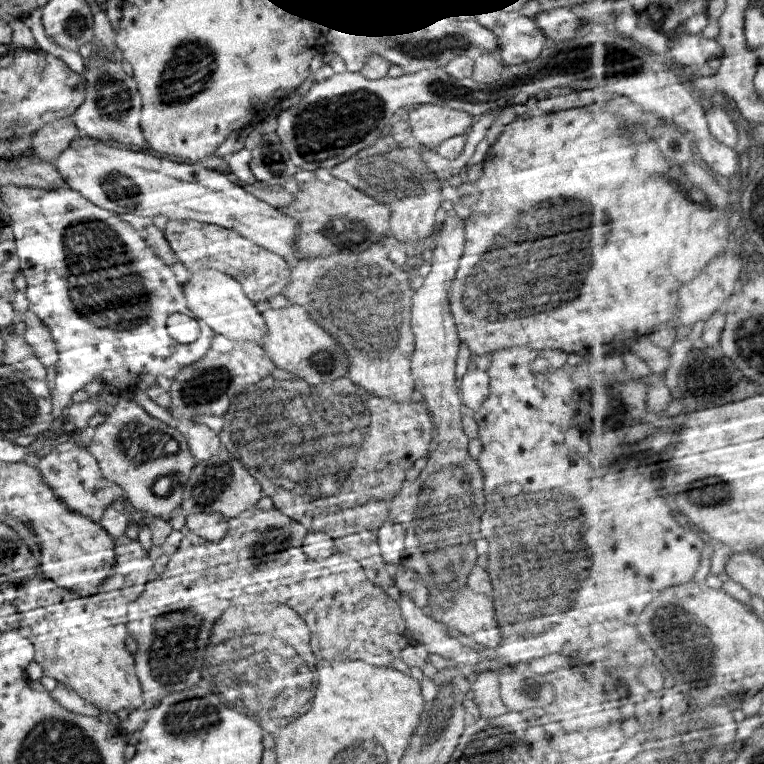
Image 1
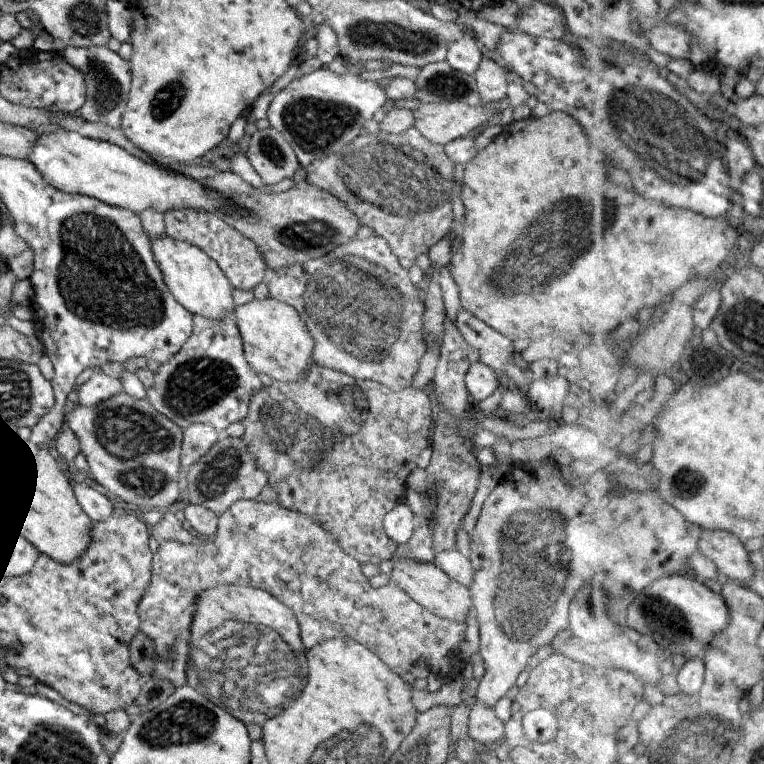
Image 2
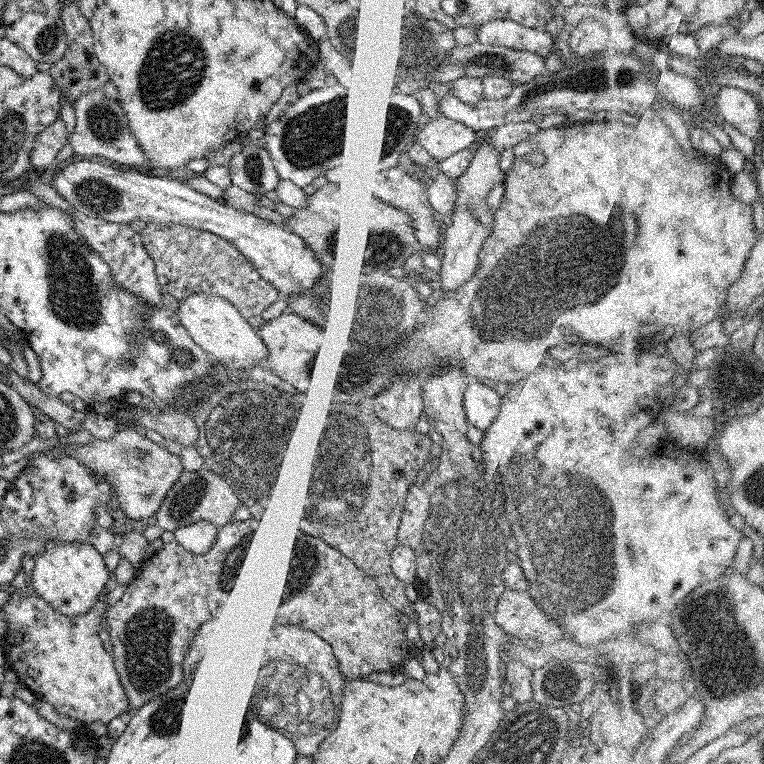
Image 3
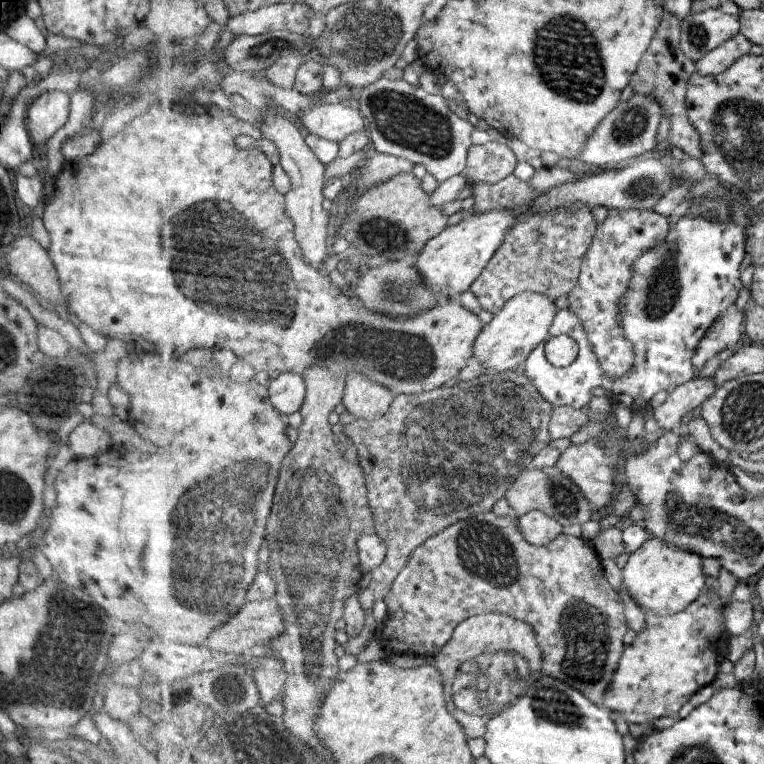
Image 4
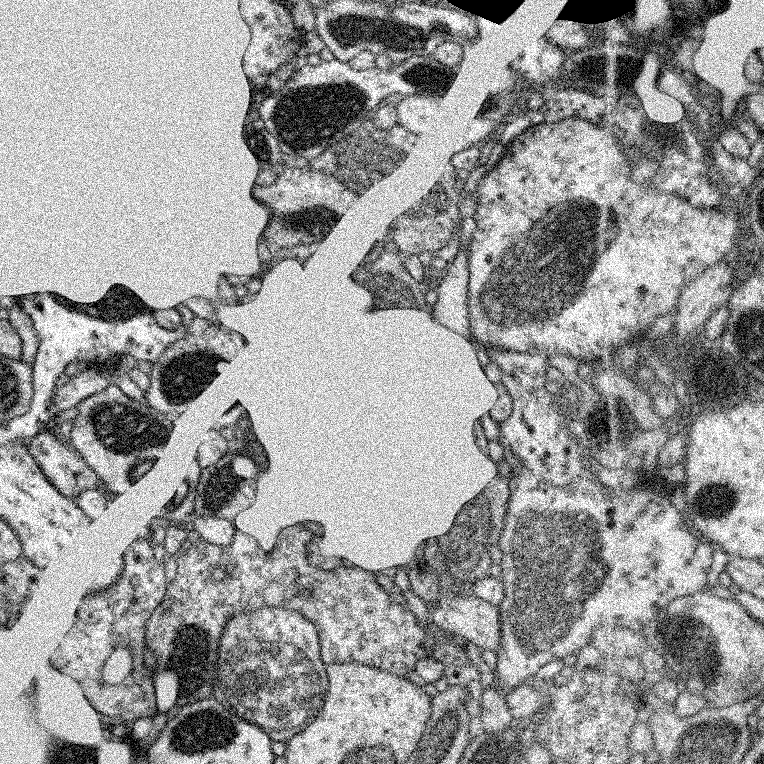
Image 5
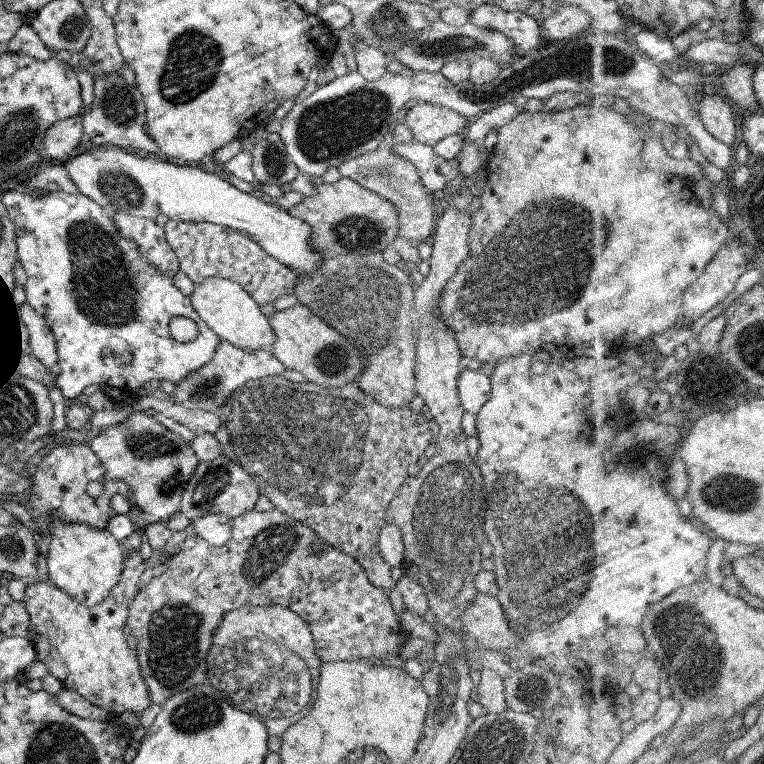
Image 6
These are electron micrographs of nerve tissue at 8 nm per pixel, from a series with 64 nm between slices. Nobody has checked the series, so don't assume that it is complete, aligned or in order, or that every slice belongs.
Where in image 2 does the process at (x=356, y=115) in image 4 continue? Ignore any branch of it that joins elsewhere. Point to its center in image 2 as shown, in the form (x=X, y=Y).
(x=441, y=123)

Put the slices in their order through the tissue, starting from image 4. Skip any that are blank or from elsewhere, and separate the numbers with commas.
4, 3, 6, 1, 5, 2

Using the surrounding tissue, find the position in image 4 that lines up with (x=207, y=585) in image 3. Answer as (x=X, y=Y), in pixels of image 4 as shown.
(x=531, y=578)

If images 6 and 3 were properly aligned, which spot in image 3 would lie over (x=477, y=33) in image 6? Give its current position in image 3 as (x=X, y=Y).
(x=492, y=49)

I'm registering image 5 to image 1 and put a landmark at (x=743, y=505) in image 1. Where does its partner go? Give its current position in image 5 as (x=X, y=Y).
(x=761, y=519)

